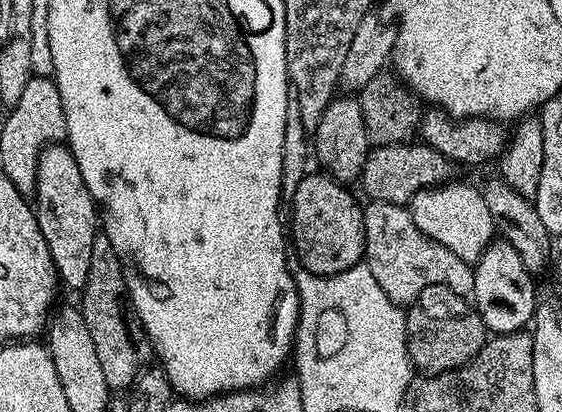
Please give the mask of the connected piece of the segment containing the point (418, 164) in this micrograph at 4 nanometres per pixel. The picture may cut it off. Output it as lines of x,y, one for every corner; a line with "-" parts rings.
400,142
390,146
373,146
363,164
359,186
365,189
366,199
405,206
420,190
444,186
454,177
453,169
453,162
424,144

